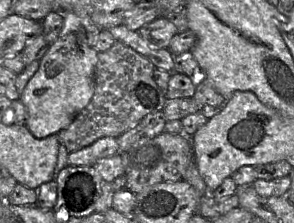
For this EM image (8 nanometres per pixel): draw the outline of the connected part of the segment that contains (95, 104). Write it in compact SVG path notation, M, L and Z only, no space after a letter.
M119 41L110 49L99 52L94 74L94 95L71 124L59 132L60 143L71 153L103 137L118 138L148 114L163 110L167 98L153 79L155 68L149 59Z

